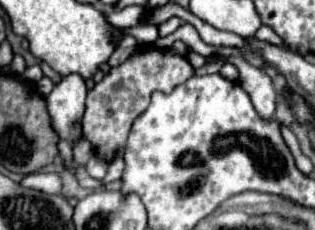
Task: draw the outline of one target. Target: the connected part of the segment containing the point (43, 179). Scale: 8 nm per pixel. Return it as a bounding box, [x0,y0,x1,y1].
[20,173,62,193]

